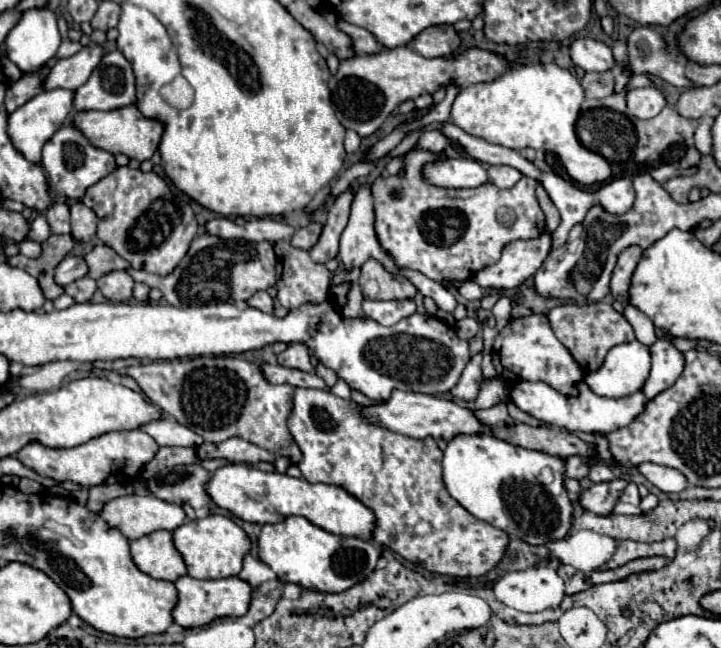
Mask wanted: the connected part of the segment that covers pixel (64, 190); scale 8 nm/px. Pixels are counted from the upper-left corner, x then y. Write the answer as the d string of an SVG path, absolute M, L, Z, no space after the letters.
M63 125L43 147L43 161L41 161L47 177L49 177L49 185L51 189L55 189L57 193L61 191L61 195L69 197L69 199L81 199L85 195L85 191L95 185L97 181L101 181L103 177L107 177L117 165L115 165L115 157L103 149L93 147L75 127L71 125Z

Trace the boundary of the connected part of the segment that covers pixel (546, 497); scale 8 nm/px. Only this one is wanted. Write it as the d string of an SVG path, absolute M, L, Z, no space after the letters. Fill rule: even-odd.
M457 435L447 443L441 469L449 495L471 515L529 545L557 541L571 529L573 503L563 485L565 459L561 457L521 449L493 435ZM545 467L553 471L553 479L547 483L541 477Z

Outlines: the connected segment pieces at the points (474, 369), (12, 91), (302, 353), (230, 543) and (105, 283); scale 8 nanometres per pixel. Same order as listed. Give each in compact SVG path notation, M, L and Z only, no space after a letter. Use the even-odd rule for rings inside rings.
M481 353L471 357L471 361L467 363L459 383L451 389L451 395L455 399L463 399L463 401L475 401L481 383L485 381L483 371L481 371Z
M41 69L39 75L33 77L21 77L19 81L11 83L5 95L5 109L9 113L13 113L15 109L19 109L23 103L27 103L31 97L35 97L41 91L41 81L43 77L49 73L49 69Z
M301 343L289 345L283 353L279 353L279 365L293 367L293 369L307 371L307 373L313 371L311 357L309 357L309 349L307 349L307 345L301 345Z
M207 515L203 519L187 521L173 531L173 541L185 559L187 571L195 579L221 579L237 575L243 567L243 557L251 549L247 533L225 515Z
M111 271L103 275L97 285L109 301L129 301L133 293L133 279L125 271Z

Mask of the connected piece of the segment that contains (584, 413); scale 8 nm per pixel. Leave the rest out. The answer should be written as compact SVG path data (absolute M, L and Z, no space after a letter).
M519 381L519 383L511 385L509 397L521 411L529 413L543 423L559 425L565 431L583 431L583 433L617 431L617 429L629 425L641 413L641 409L647 403L647 399L641 391L631 395L631 397L623 397L623 399L599 397L583 381L579 383L579 397L571 397L571 399L557 393L555 389L551 389L545 383L529 383L529 381Z

